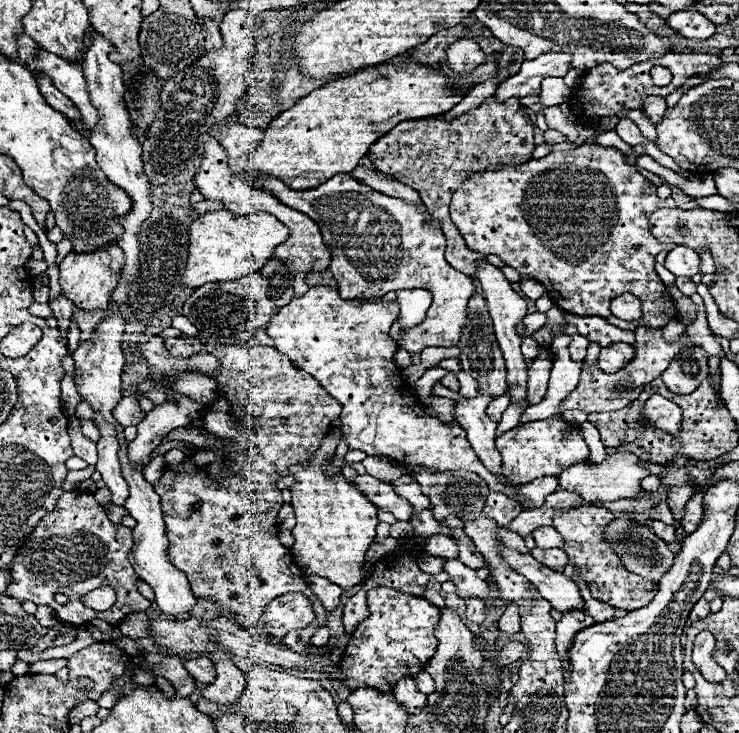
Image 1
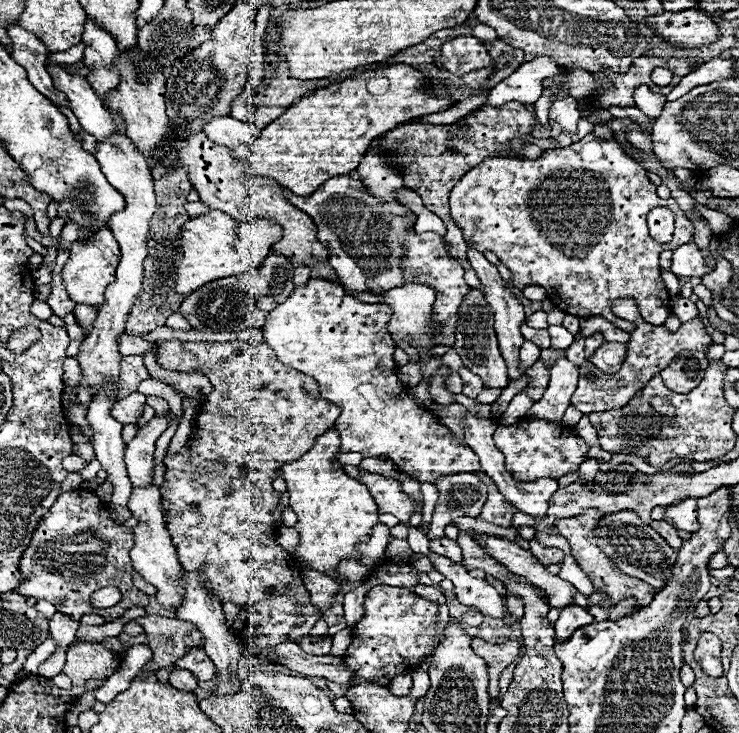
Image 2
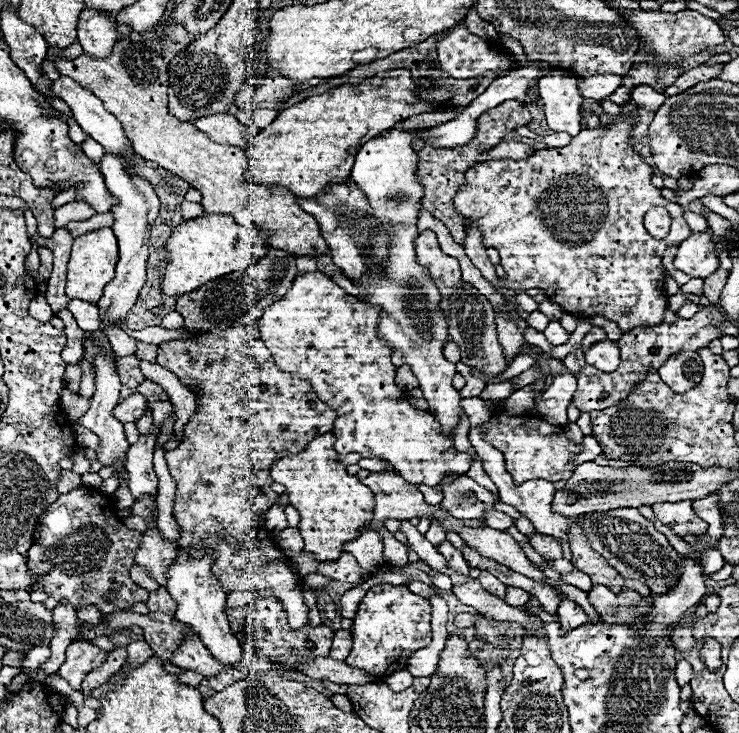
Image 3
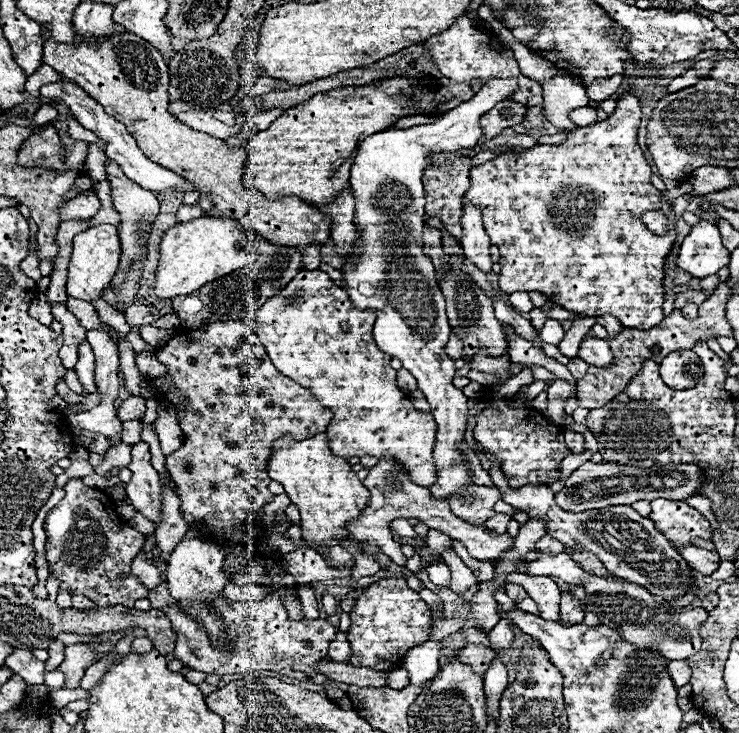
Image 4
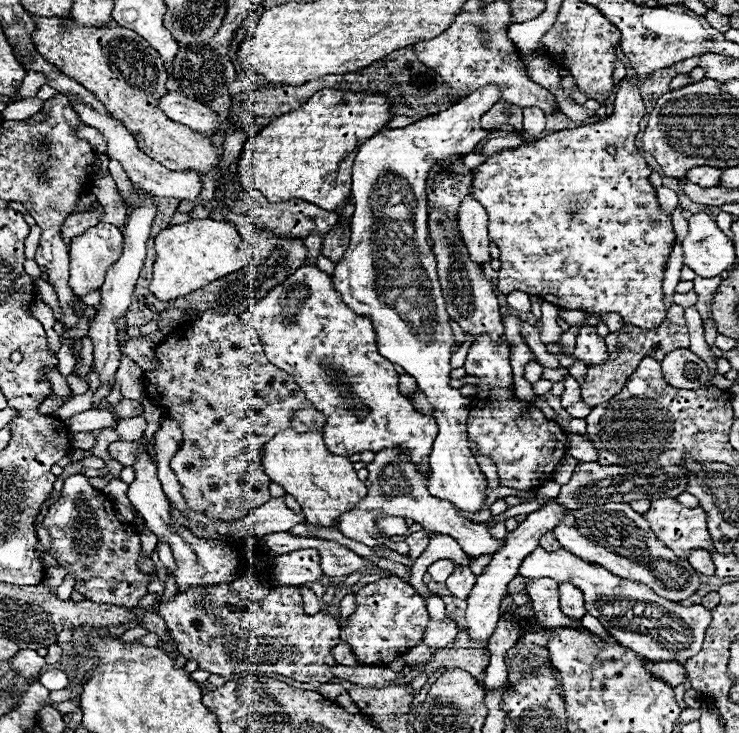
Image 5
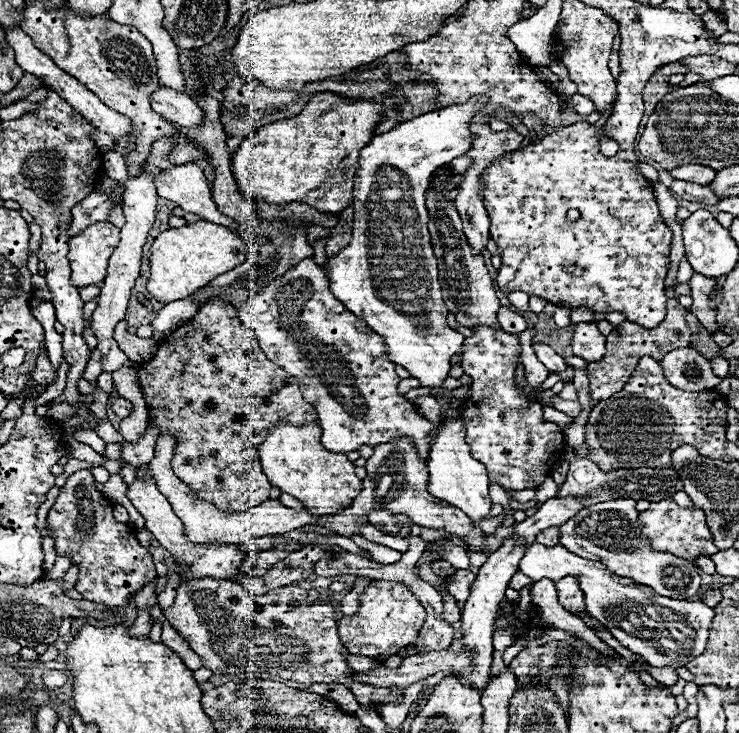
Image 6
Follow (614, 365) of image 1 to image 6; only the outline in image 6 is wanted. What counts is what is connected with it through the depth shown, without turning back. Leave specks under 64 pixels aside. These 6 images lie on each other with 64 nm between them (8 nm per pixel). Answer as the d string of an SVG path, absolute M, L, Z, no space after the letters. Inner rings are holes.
M580 322L574 328L574 338L572 338L572 352L578 358L584 358L586 362L598 362L604 358L606 348L604 348L604 336L598 332L596 324L592 322Z

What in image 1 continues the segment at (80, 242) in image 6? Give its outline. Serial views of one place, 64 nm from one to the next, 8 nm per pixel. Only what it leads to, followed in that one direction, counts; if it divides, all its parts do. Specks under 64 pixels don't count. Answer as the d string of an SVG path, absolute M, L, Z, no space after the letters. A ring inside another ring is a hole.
M114 244L110 248L96 250L92 254L68 254L60 268L60 286L68 300L72 300L78 308L84 312L96 312L96 310L108 310L112 292L120 280L124 266L124 254Z

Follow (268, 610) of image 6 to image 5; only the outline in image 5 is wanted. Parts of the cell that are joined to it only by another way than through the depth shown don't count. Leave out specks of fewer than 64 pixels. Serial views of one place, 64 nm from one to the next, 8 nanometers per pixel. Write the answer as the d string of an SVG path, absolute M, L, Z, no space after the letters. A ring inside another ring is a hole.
M228 584L224 586L204 586L192 588L180 596L174 596L172 602L164 602L158 606L158 614L168 622L168 630L176 640L176 650L186 660L198 662L200 670L210 674L230 676L230 674L256 674L256 676L286 676L296 682L320 684L332 682L330 668L336 666L330 650L340 642L340 626L338 622L324 612L314 616L304 614L302 610L302 596L296 586L278 586L272 588L270 594L262 602L240 600L232 594Z

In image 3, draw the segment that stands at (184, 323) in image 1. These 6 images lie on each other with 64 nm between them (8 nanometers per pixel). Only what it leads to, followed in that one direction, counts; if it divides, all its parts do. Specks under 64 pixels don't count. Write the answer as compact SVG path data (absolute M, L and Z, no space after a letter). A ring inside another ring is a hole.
M172 312L170 316L166 316L166 318L162 320L162 328L168 328L168 330L178 330L178 328L186 328L186 326L184 326L182 316L180 316L178 312Z

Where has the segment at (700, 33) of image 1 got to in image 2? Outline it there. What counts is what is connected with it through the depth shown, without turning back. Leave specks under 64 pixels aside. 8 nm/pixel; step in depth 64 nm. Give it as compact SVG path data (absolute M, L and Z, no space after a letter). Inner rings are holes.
M700 10L664 12L660 16L650 16L648 24L656 28L660 38L684 48L712 44L718 38L718 26Z

